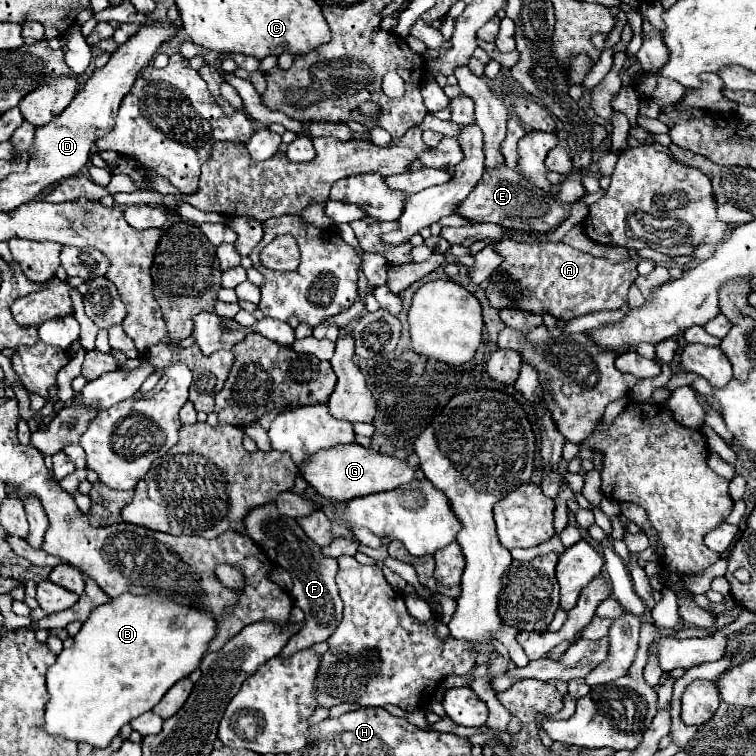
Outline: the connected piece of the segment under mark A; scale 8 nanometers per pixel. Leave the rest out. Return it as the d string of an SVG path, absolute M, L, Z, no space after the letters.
M501 240L495 252L503 258L501 266L489 276L485 296L495 310L525 310L533 314L551 314L557 320L573 320L595 310L619 310L627 302L627 290L637 274L637 258L609 262L595 258L565 242L519 244Z

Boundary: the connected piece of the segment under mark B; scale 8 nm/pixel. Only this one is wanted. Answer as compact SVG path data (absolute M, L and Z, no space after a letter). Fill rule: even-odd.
M121 594L119 598L109 600L93 610L75 636L75 646L65 648L47 670L49 702L41 728L51 736L107 748L123 724L129 724L139 714L151 710L175 682L189 676L201 664L213 634L215 620L211 614L189 606L177 606L165 598Z

